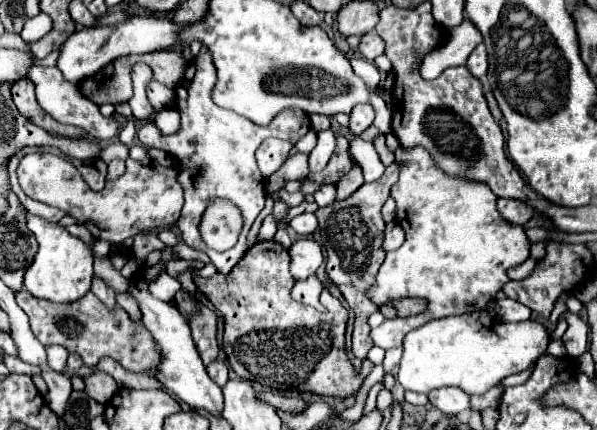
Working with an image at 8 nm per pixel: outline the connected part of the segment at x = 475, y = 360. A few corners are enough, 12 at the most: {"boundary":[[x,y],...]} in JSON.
{"boundary":[[486,312],[404,338],[398,384],[484,394],[532,366],[542,324]]}

